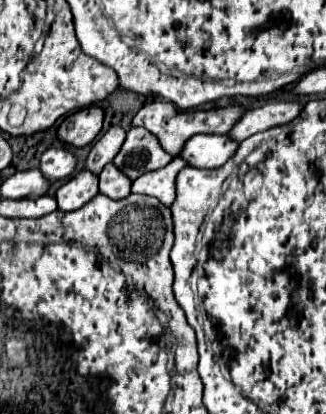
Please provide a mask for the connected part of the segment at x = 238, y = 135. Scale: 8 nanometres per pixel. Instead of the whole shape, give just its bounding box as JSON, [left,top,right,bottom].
[229,101,305,141]

